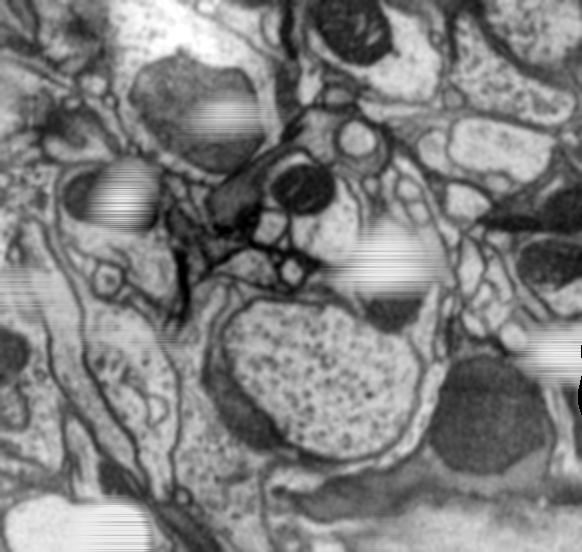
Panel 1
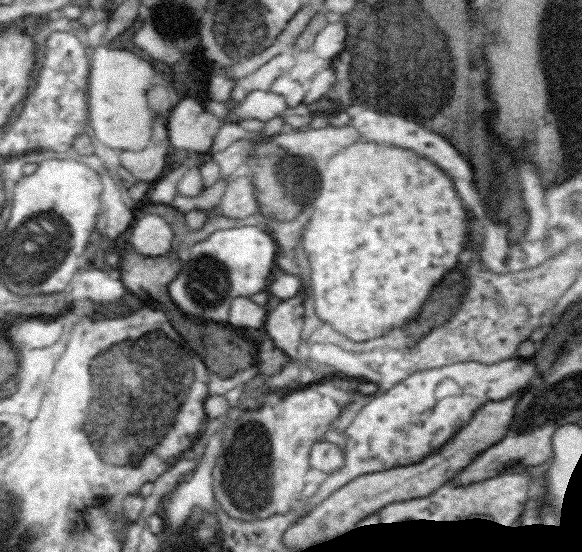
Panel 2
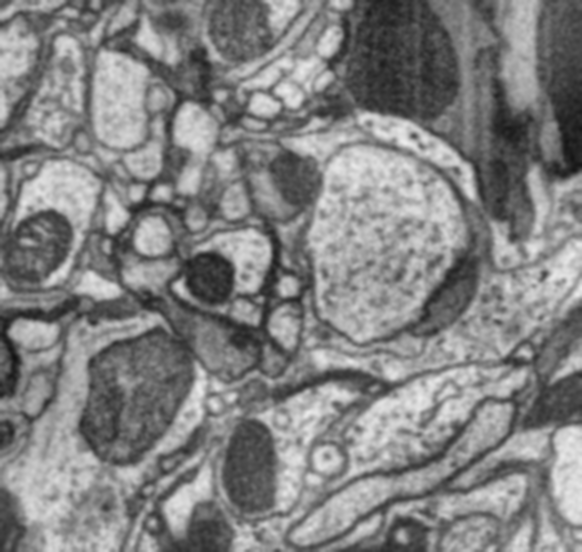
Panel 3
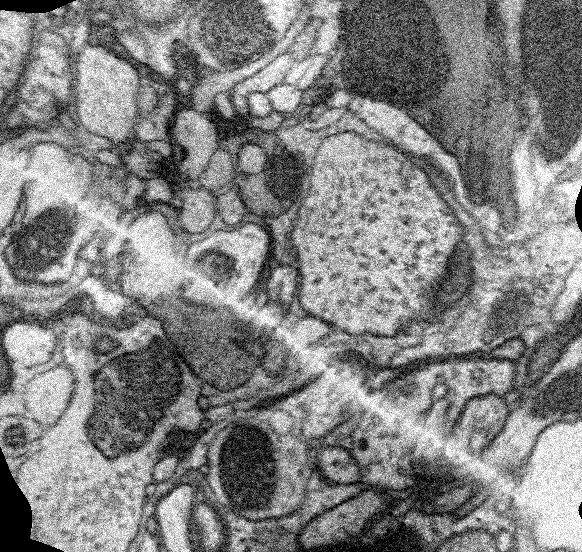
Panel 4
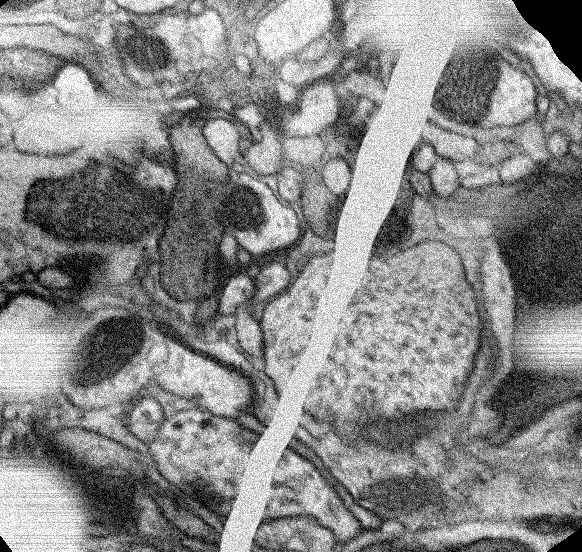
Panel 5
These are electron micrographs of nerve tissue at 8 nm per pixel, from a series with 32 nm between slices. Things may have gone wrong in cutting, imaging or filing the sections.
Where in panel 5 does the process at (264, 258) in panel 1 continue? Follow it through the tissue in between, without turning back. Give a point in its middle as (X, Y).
(238, 290)

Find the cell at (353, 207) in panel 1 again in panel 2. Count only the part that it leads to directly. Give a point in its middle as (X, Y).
(236, 262)

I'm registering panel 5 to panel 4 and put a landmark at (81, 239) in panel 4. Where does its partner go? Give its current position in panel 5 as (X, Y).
(167, 79)

